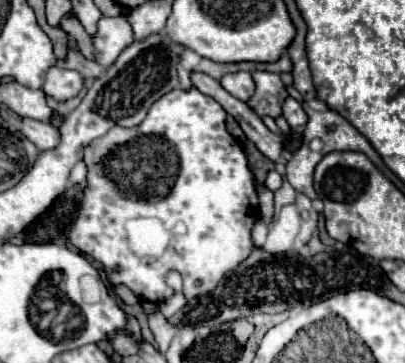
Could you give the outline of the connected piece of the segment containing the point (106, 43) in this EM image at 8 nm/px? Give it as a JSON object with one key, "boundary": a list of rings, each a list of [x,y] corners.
{"boundary":[[[124,16],[114,18],[102,18],[98,22],[98,32],[92,38],[94,50],[96,50],[96,62],[102,66],[114,64],[114,60],[134,42],[132,26]]]}

